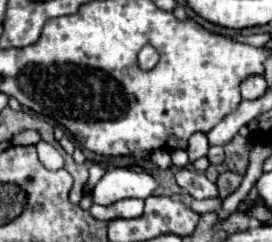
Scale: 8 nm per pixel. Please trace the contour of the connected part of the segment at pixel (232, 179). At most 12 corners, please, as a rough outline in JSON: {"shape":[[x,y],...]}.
{"shape":[[222,173],[216,181],[220,199],[236,191],[242,177],[232,173]]}

